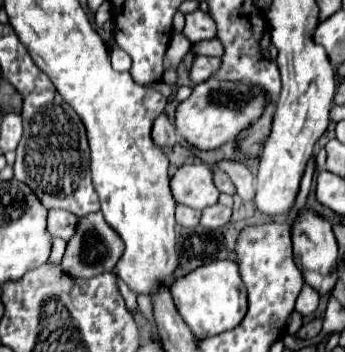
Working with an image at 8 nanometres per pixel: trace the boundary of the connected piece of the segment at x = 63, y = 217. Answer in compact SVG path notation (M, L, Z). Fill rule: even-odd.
M49 211L49 233L53 237L61 237L65 243L77 231L77 217L69 211Z

